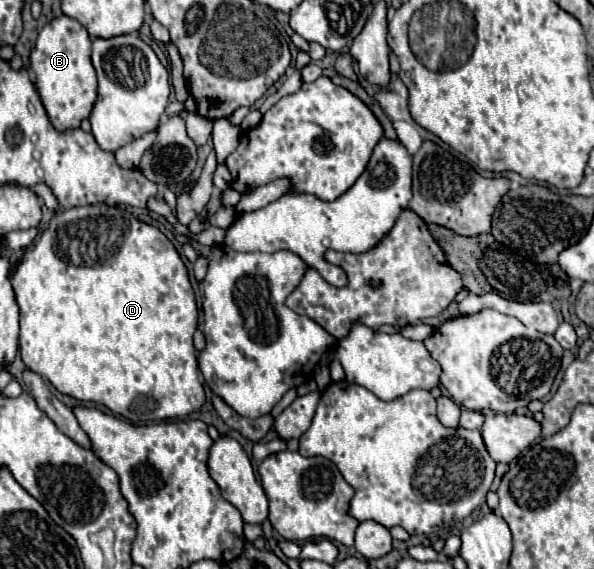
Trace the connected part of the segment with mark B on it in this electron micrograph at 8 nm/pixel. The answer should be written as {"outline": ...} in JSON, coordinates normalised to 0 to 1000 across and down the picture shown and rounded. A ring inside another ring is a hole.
{"outline":[[[114,28],[81,39],[51,91],[51,127],[61,137],[61,158],[94,228],[114,228],[135,221],[152,204],[162,176],[162,127],[152,105],[152,63],[135,39]]]}

